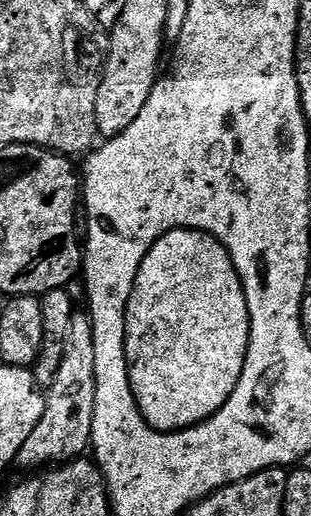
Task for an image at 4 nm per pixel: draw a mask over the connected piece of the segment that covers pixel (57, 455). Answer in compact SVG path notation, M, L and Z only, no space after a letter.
M74 313L70 328L67 332L64 357L58 375L52 389L48 391L47 401L43 420L27 436L23 448L17 454L16 465L22 466L25 472L37 472L42 468L52 467L54 464L64 464L80 459L81 454L90 449L93 440L93 421L95 420L95 392L97 391L97 381L95 380L95 344L93 325L90 324L89 317L86 313Z

